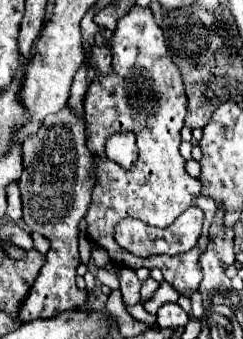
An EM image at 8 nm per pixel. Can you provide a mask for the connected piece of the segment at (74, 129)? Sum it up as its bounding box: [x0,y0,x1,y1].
[16,107,94,323]

